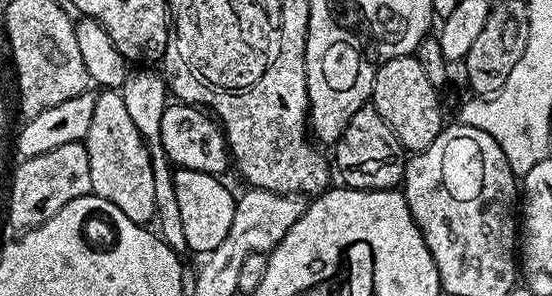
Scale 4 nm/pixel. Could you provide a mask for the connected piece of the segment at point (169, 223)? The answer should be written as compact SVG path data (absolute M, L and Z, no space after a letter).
M135 67L126 72L124 83L119 90L123 97L123 103L127 108L127 113L130 114L131 121L134 121L135 127L139 129L142 137L144 137L146 146L149 148L149 156L152 157L152 175L155 177L155 201L157 207L155 217L157 222L159 221L161 229L161 231L159 230L160 238L179 255L186 254L188 247L183 232L183 221L180 220L179 203L175 198L173 169L169 159L165 156L165 150L161 144L163 113L169 104L168 87L165 79L154 68Z

